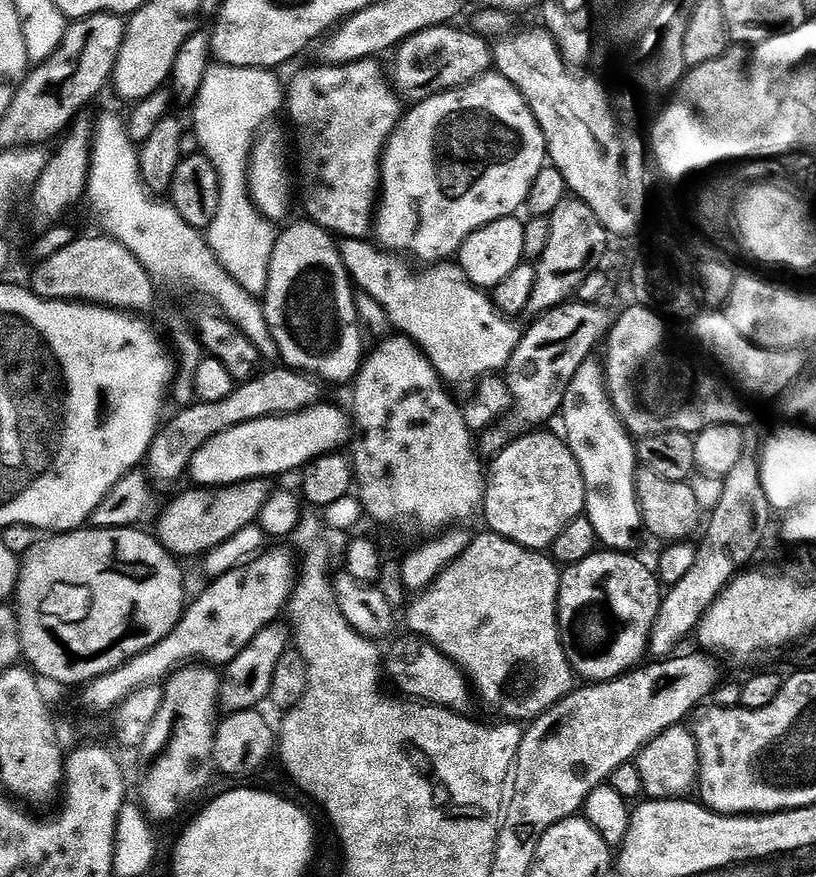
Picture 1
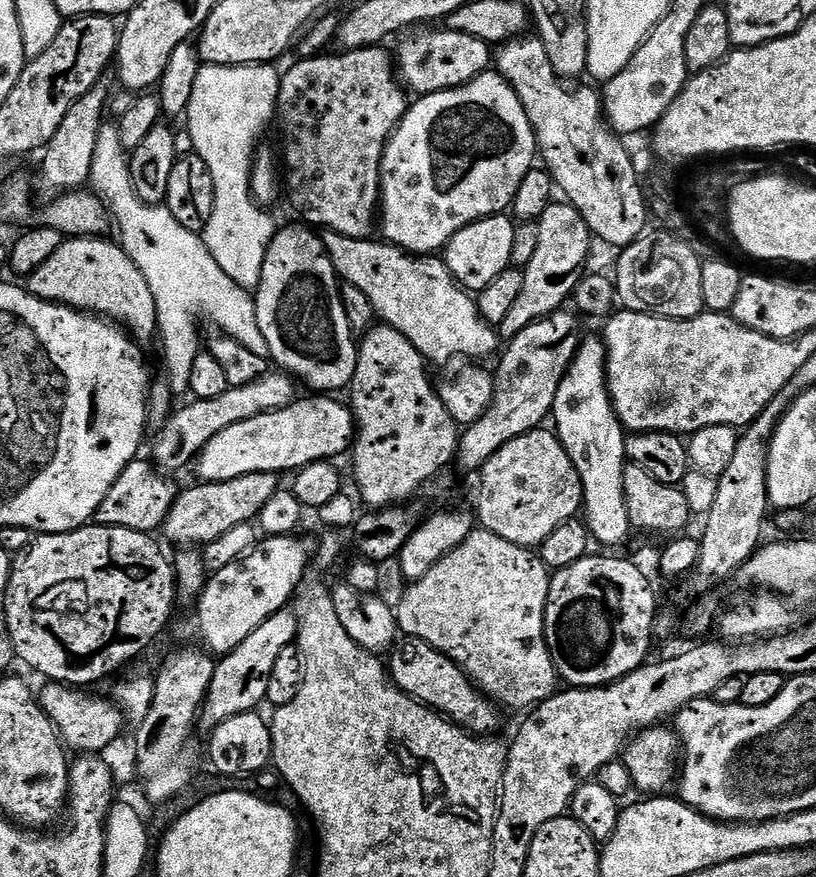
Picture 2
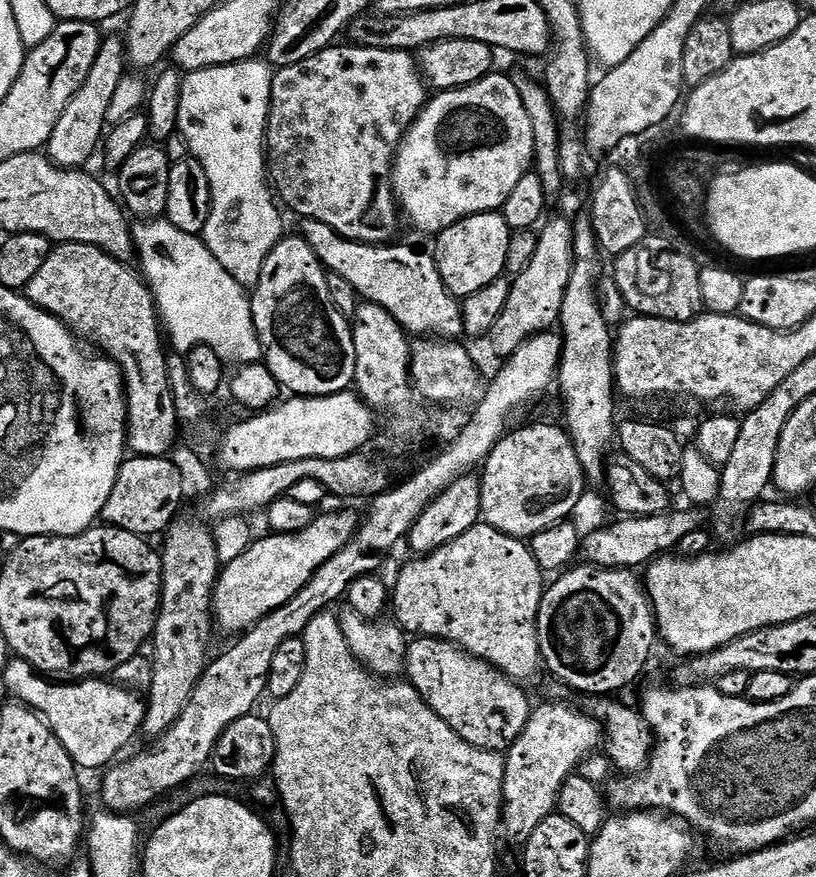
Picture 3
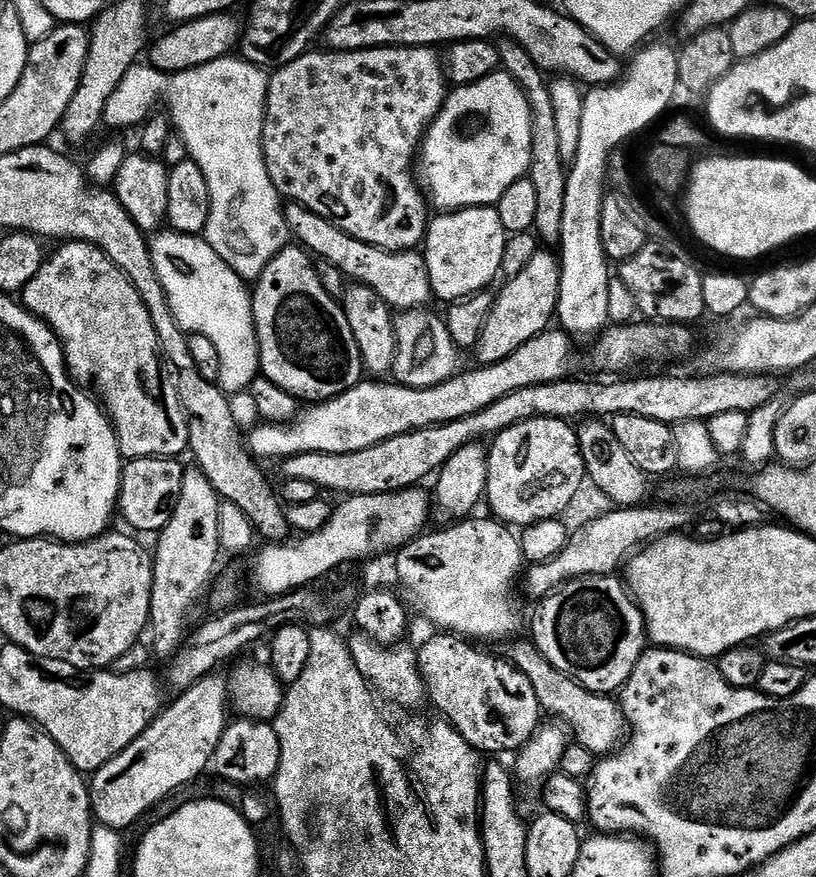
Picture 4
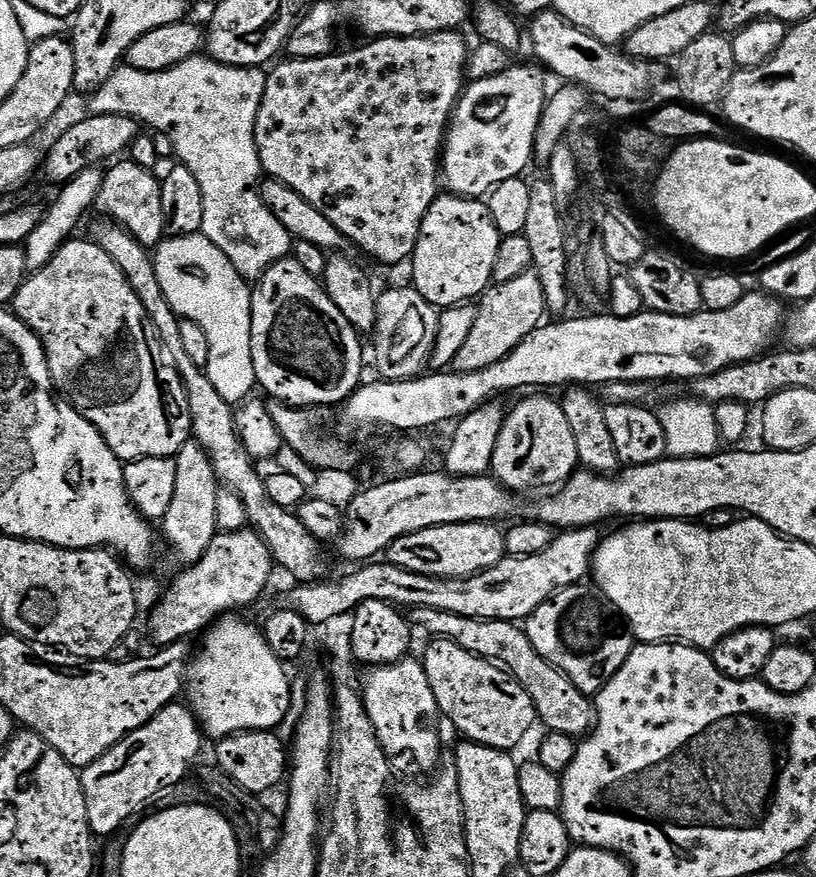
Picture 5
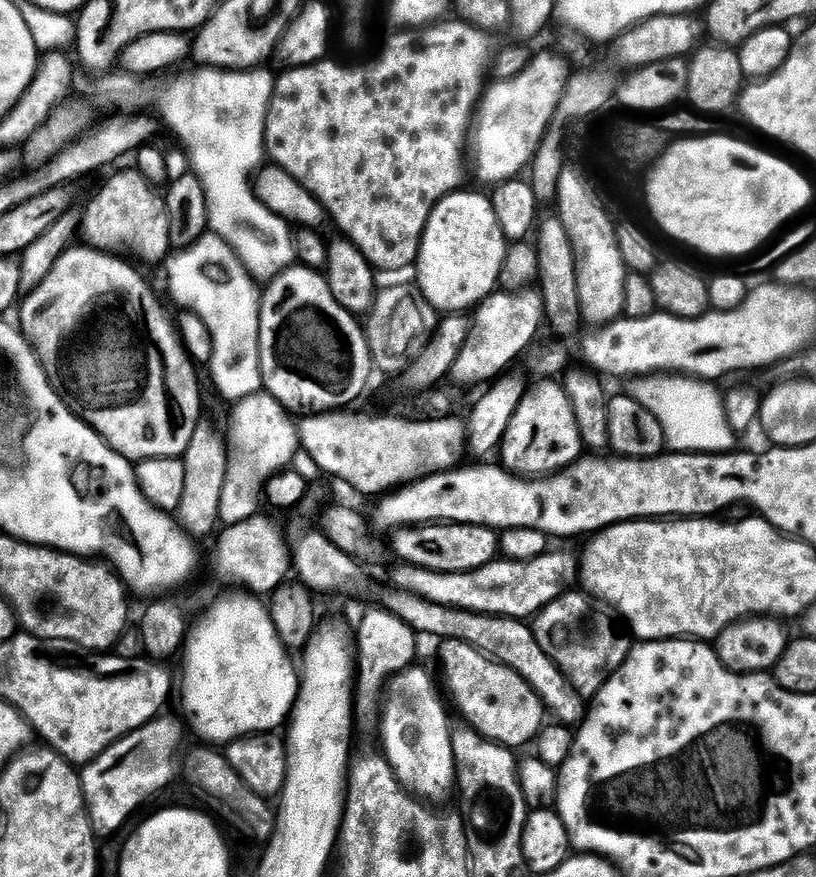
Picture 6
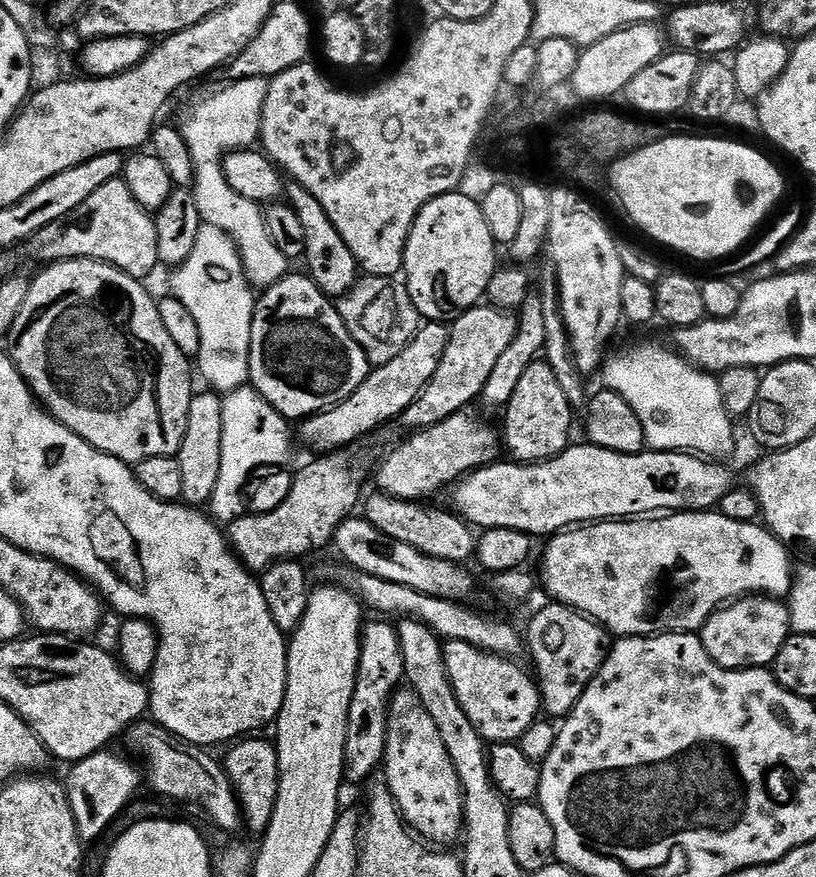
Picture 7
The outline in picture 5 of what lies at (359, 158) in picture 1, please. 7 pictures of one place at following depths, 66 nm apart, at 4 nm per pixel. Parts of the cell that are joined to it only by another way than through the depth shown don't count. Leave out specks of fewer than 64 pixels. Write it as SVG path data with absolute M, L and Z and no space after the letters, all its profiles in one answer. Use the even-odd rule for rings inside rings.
M454 31L430 36L384 36L381 40L365 43L365 48L348 52L345 56L333 54L322 60L289 59L289 64L282 65L277 76L268 76L268 87L264 89L264 101L260 104L260 113L256 119L256 147L260 150L261 169L269 177L283 180L295 192L302 194L310 206L334 222L345 241L352 243L353 240L366 255L373 256L384 264L411 261L412 255L416 253L422 222L442 192L442 153L453 115L466 88L466 69L470 55L470 45L460 35L459 31Z

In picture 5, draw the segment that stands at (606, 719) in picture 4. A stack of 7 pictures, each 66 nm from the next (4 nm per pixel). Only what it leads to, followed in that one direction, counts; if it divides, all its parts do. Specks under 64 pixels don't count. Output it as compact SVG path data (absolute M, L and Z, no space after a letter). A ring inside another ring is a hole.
M417 608L413 611L418 625L432 633L433 637L458 643L470 654L483 660L493 661L511 673L511 676L525 688L533 700L539 723L545 724L548 732L561 732L567 736L583 738L594 727L594 704L589 697L566 678L530 642L527 631L519 623L510 620L475 620L452 612L434 608Z

